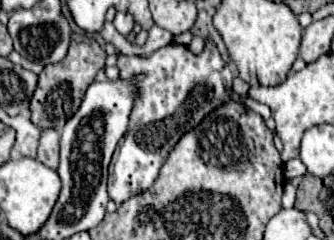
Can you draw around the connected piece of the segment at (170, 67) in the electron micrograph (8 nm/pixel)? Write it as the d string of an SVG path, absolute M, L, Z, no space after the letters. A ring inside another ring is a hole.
M204 40L204 50L200 54L190 52L190 48L182 44L168 44L148 58L120 56L118 70L122 80L134 82L138 88L128 130L108 174L108 194L116 204L122 204L154 184L168 152L180 136L196 128L210 112L230 100L234 74L232 66L222 60L218 48L210 40Z

